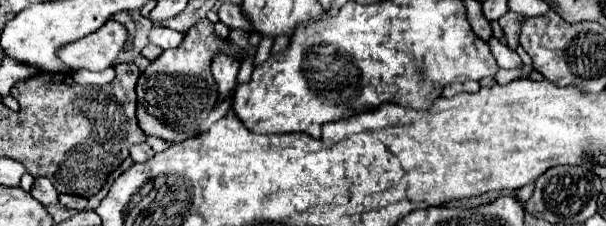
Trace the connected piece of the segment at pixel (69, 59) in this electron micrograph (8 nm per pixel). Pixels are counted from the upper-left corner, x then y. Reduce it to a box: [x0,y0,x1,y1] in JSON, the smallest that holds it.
[60,20,126,72]

